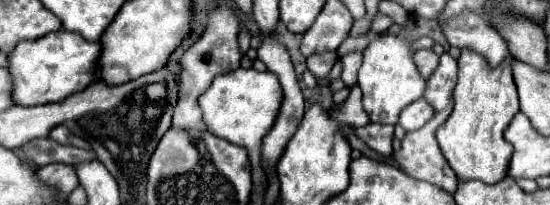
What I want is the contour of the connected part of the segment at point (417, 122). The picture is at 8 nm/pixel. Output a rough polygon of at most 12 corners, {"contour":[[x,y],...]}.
{"contour":[[414,101],[400,113],[404,131],[422,129],[434,117],[432,105]]}

